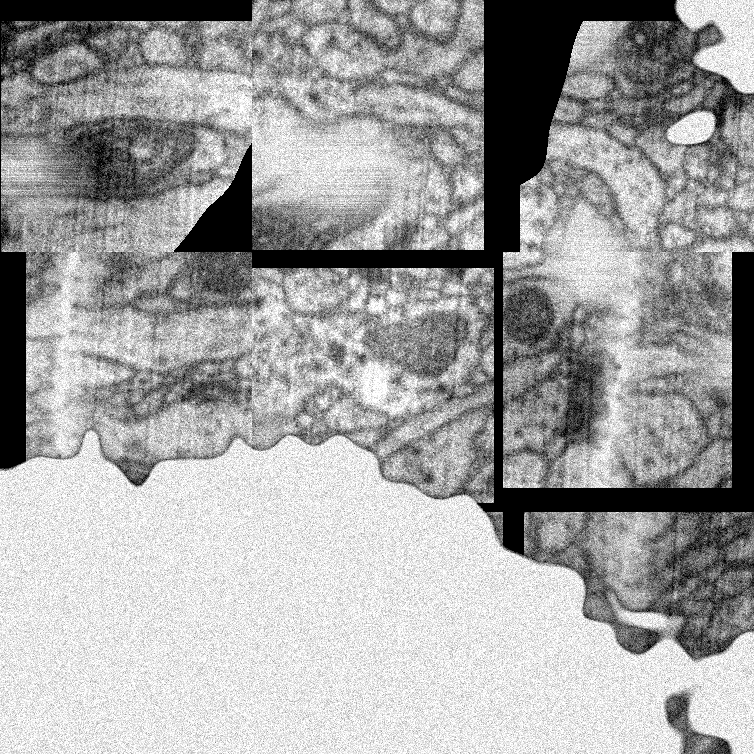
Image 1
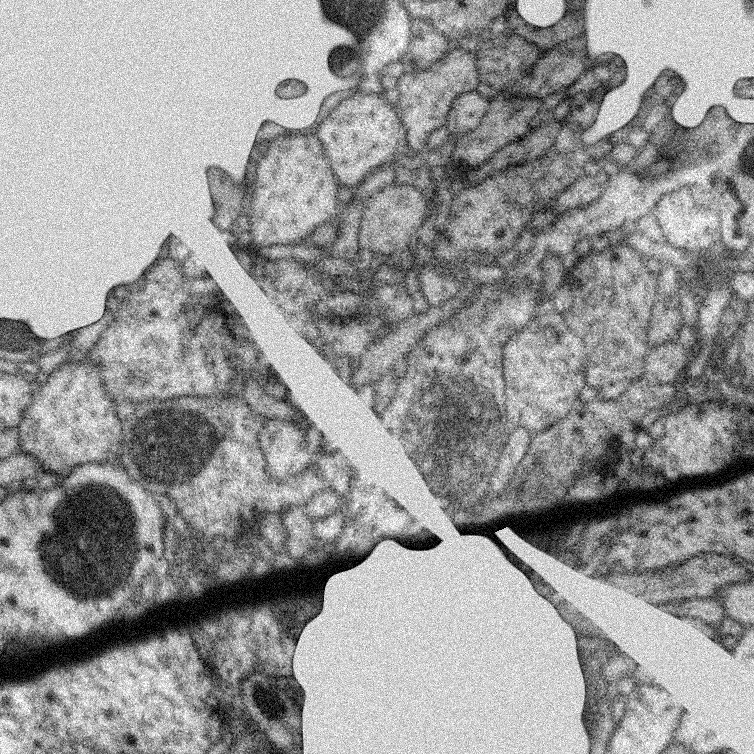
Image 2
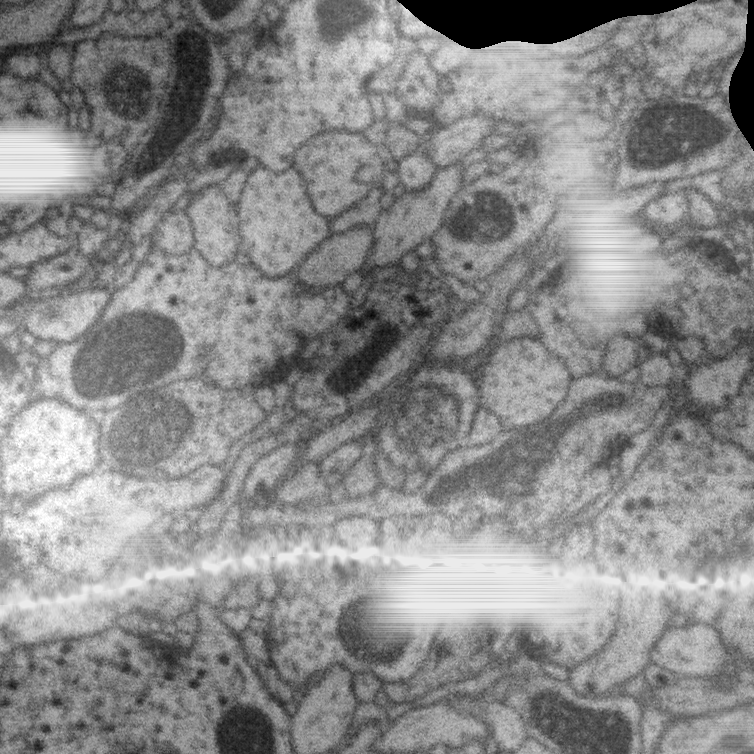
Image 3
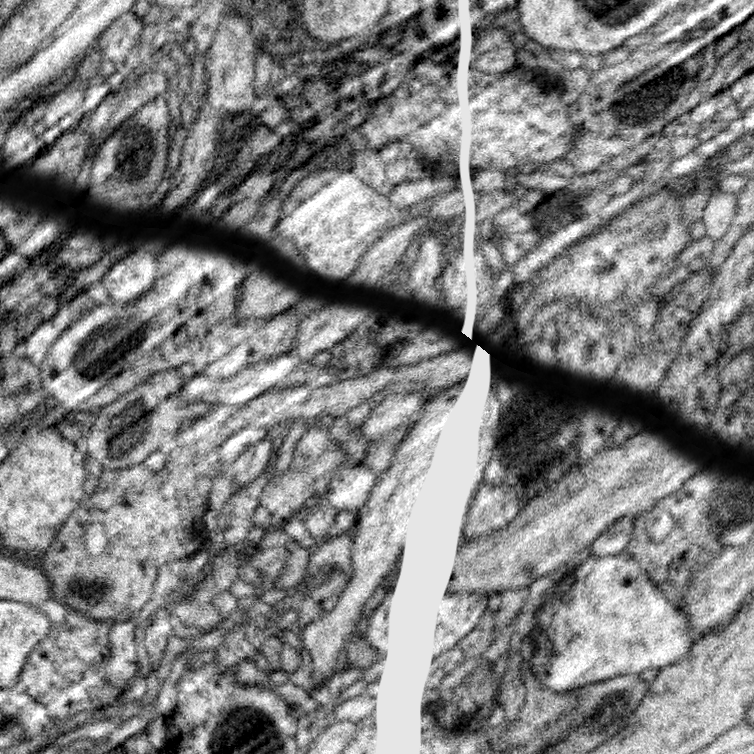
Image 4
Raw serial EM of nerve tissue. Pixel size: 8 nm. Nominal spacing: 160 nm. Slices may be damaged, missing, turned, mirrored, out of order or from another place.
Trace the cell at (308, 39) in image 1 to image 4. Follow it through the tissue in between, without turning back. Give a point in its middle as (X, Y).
(194, 300)

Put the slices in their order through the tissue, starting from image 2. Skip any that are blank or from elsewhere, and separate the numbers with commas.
2, 3, 4, 1

